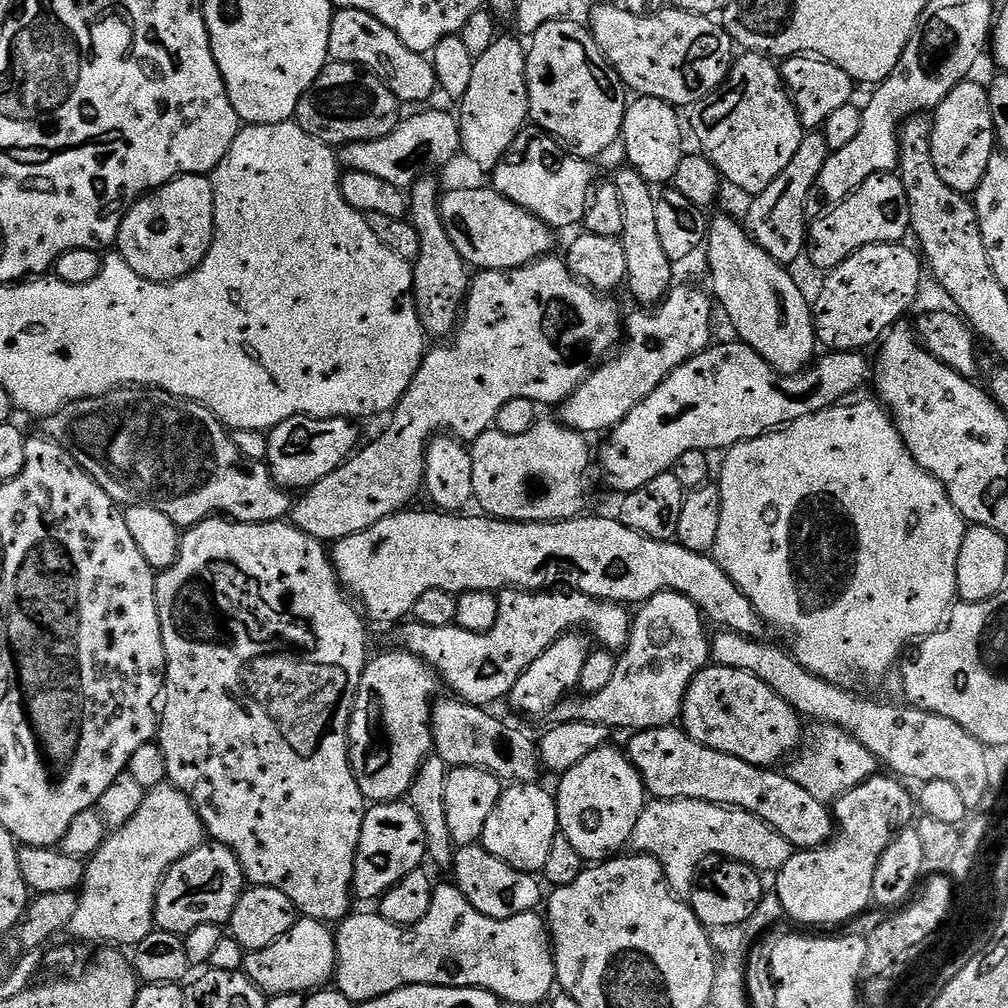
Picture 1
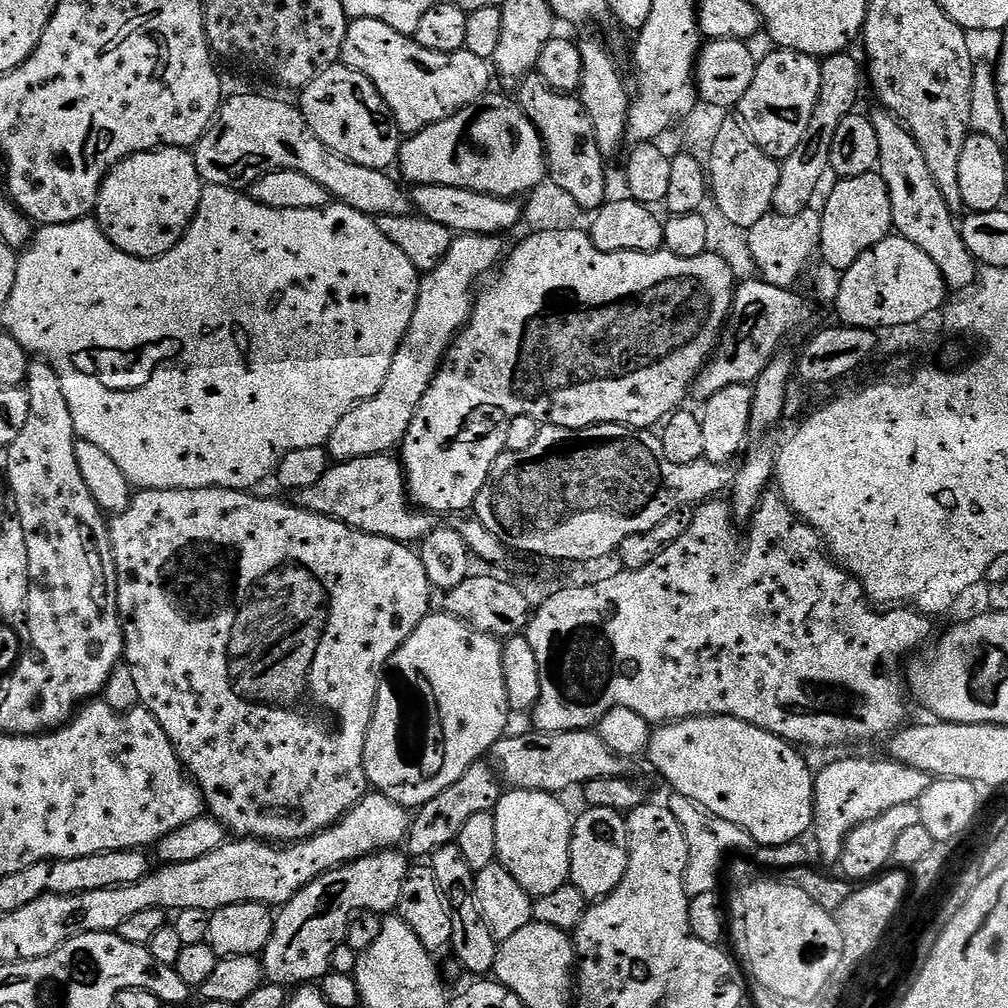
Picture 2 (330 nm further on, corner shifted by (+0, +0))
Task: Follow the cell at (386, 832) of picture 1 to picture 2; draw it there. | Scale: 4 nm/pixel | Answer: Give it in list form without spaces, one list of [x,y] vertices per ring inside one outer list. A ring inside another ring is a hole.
[[[403,851],[373,852],[370,856],[352,860],[349,864],[343,864],[341,868],[322,874],[314,882],[307,884],[298,894],[294,894],[294,898],[290,898],[290,902],[275,913],[270,942],[264,947],[262,953],[265,981],[282,986],[285,990],[296,990],[301,986],[323,981],[324,976],[331,969],[334,950],[345,943],[344,935],[348,932],[348,923],[351,922],[352,915],[355,912],[391,913],[402,894],[402,882],[406,878],[409,867],[409,857]]]

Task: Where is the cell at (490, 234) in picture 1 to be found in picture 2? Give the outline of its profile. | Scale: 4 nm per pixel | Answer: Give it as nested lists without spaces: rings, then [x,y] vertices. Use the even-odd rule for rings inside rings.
[[[232,96],[221,103],[220,109],[212,120],[211,126],[202,134],[194,149],[198,174],[204,184],[226,186],[237,190],[251,186],[261,180],[268,172],[274,170],[298,170],[298,174],[306,174],[306,178],[314,178],[318,186],[328,191],[333,201],[350,206],[370,217],[407,216],[413,211],[412,197],[405,185],[395,175],[387,171],[370,170],[366,166],[358,166],[338,154],[334,154],[310,130],[306,118],[300,113],[295,103],[287,104],[284,100],[275,100],[272,96]]]

